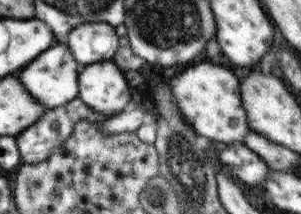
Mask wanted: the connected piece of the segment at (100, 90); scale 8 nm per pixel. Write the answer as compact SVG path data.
M112 59L81 67L77 78L79 83L79 98L95 112L107 115L107 117L119 114L132 98L136 98L132 97L134 91L128 85L128 82L126 82L124 71Z

